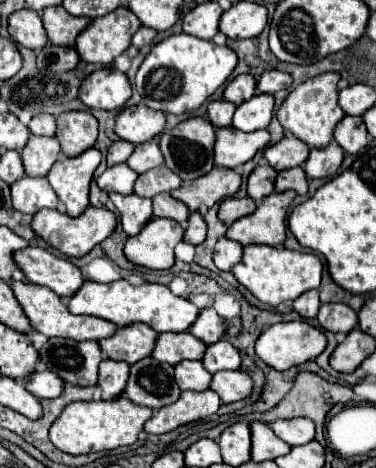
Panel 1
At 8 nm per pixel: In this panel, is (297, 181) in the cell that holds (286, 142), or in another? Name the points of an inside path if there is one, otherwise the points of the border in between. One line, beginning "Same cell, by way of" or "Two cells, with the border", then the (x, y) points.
Two cells, with the border (278, 172), (284, 171), (285, 169), (292, 169), (300, 166), (303, 167)

